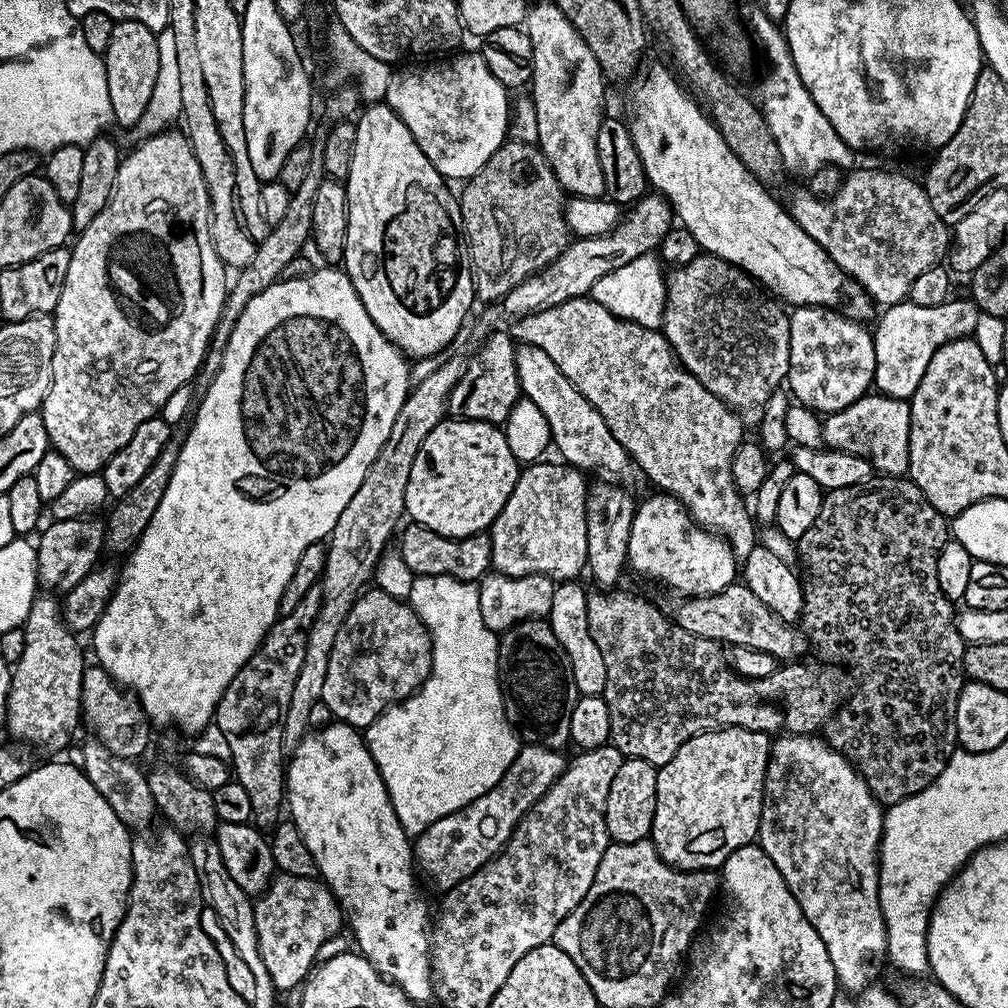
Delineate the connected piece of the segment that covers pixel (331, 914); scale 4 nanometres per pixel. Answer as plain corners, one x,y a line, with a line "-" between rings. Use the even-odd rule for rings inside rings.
277,875
255,897
252,910
262,962
266,962
273,986
284,994
303,985
314,967
319,947
342,932
340,905
328,885
311,876

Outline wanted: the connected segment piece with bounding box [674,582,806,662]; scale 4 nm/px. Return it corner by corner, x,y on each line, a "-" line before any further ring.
734,582
730,586
726,586
726,590
713,596
693,596
681,599
681,601
674,613
676,624
682,626
682,630
690,630
690,634
698,634
698,638
714,640
721,646
762,650
773,656
777,662
784,662
784,660
792,662
803,657
800,656
803,654
804,648
806,649
806,637
803,631
799,627
786,623
782,618
778,618
778,614
771,612
766,606
766,602
761,602
758,594
754,594
754,590
750,590
748,585
743,582

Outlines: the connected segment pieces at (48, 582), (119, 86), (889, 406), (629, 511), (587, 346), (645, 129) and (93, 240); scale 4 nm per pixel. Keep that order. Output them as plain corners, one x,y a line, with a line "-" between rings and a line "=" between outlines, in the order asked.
83,518
70,521
53,519
48,529
45,527
39,533
40,540
36,545
36,579
41,589
52,594
69,592
86,574
90,574
101,559
100,552
104,547
104,530
106,527
103,519
=
118,20
114,34
110,34
110,46
103,52
106,66
106,82
110,90
112,119
124,128
135,129
142,114
152,107
154,86
160,73
160,42
157,33
152,32
142,22
=
865,394
841,412
831,413
823,421
823,443
839,452
858,454
872,463
877,473
903,477
910,462
910,410
909,401
=
596,482
588,490
588,529
586,530
586,554
588,563
586,565
587,575
592,575
597,580
599,587
604,590
612,590
617,587
620,575
626,572
628,563
628,543
630,542
630,526
636,513
637,501
632,501
632,496
621,487
620,484
607,484
=
579,296
573,300
567,300
553,308
546,308
543,312
531,312
528,316
519,317
513,324
516,325
510,328
511,335
520,344
529,344
537,347
538,350
542,350
558,366
562,374
581,392
582,398
586,398
586,401
590,402
595,410
598,410
598,413
605,419
610,434
628,451
635,467
643,475
644,472
648,475
649,482
657,484
660,487
657,489
661,493
675,496
684,505
689,516
700,527
706,529
707,532
715,532
717,536
722,536
725,542
732,547
732,552
736,556
737,561
744,561
750,554
750,550
754,550
758,546
758,528
754,523
753,513
750,511
749,505
748,508
744,505
747,504
745,497
740,495
740,491
738,491
732,481
734,454
738,450
738,446
745,443
746,436
744,436
744,432
746,432
746,426
731,408
726,407
718,398
714,398
714,394
710,394
710,390
706,390
706,386
702,386
702,382
698,382
698,378
694,378
694,374
690,374
680,365
676,355
672,353
672,347
668,345
668,340
665,338
663,331
654,328
643,328
634,322
618,318
614,314
610,314
610,310
606,310
606,306
602,306
598,301
588,296
=
656,64
644,77
641,75
635,81
636,89
628,104
626,123
634,138
638,158
642,158
649,185
668,201
675,219
683,228
690,230
690,234
694,234
698,246
707,255
722,258
748,273
785,305
817,304
820,308
832,308
857,322
871,321
874,301
868,291
839,268
830,254
826,254
826,250
822,250
822,246
818,246
818,242
814,242
814,238
810,238
810,234
798,226
796,219
789,215
781,201
779,204
775,200
777,197
764,188
758,178
746,170
746,166
742,166
738,154
726,146
726,138
722,138
711,115
695,99
692,101
684,93
685,85
677,79
673,69
668,68
=
165,130
156,136
145,136
140,145
132,153
125,155
118,166
118,178
114,182
114,194
110,194
110,202
75,237
71,245
70,266
66,269
66,282
62,286
62,298
58,298
58,306
54,313
56,325
56,345
54,346
54,362
52,363
52,385
46,394
42,405
42,415
46,422
48,443
78,474
99,473
106,466
106,462
130,438
134,438
134,430
142,426
150,418
160,416
167,406
168,399
183,386
191,381
200,370
200,363
208,352
208,345
212,342
214,326
218,326
218,314
222,314
222,306
228,297
230,276
226,266
218,258
212,241
212,203
206,186
206,178
202,174
202,166
194,154
192,144
183,131

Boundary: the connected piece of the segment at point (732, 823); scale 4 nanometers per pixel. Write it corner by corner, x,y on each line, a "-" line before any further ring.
717,727
715,730
705,730
696,736
691,736
670,758
670,762
659,765
656,777
656,809
654,810
654,822
652,823
651,841
658,850
658,854
671,868
680,868
684,872
703,872
705,870
719,869
742,846
753,843
760,835
760,815
762,814
762,802
764,801
764,779
768,773
768,754
770,751
770,736
767,732
755,732
745,728

